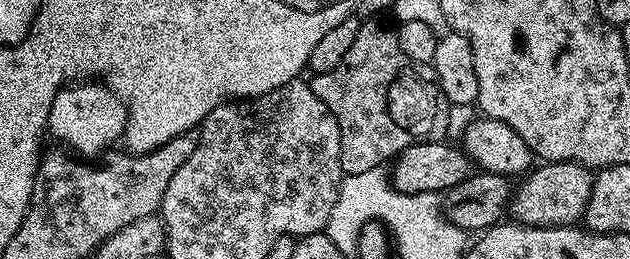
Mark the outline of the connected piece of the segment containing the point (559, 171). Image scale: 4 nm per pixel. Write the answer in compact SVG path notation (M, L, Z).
M549 161L532 168L522 178L520 185L514 186L511 194L509 213L520 225L536 225L537 227L557 227L558 225L575 225L582 222L583 213L587 210L593 173L586 165L578 165L575 161Z

